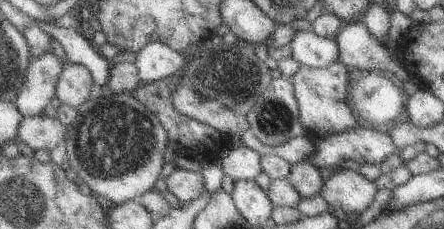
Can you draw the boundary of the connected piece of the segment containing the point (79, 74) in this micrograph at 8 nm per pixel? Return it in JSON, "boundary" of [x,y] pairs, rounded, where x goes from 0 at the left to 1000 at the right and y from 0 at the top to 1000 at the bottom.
{"boundary":[[[149,284],[133,336],[124,406],[137,450],[176,472],[205,424],[209,371],[207,323],[194,288]]]}

